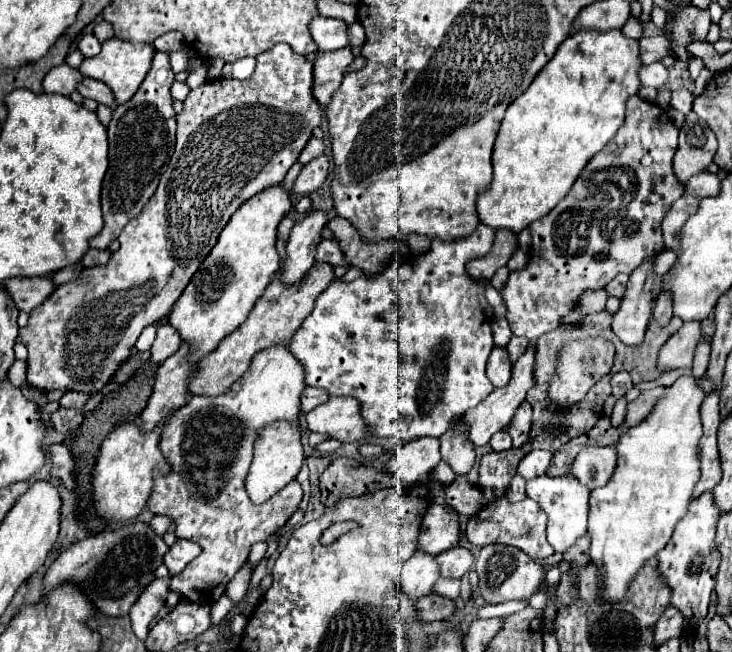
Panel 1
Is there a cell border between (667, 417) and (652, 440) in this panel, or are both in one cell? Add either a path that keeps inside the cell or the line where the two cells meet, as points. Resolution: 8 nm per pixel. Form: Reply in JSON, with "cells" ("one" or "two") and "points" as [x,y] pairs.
{"cells":"one","points":[[654,440]]}

